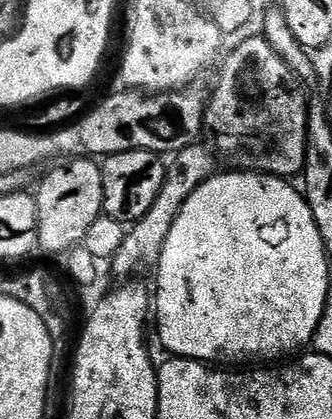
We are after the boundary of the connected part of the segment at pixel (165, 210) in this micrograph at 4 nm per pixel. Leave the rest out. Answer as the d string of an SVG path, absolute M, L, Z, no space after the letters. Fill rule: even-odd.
M194 144L172 155L167 166L165 183L154 206L142 219L132 223L131 229L123 240L123 245L119 247L119 252L115 252L115 256L111 259L114 276L121 278L117 280L137 280L145 276L141 274L152 275L156 271L159 258L163 256L163 246L167 244L167 234L171 232L171 226L175 224L175 216L179 216L183 204L187 204L187 196L191 196L191 192L195 192L199 184L212 178L215 173L214 155L210 154L201 147L201 144Z

